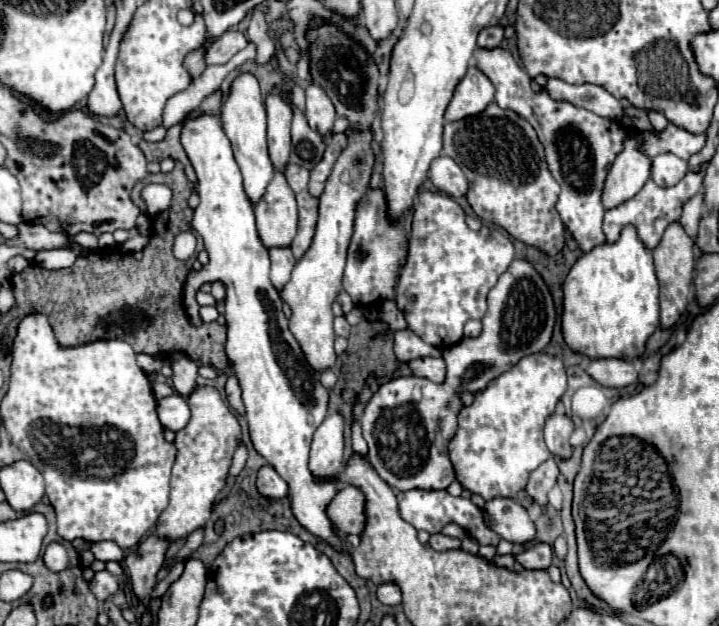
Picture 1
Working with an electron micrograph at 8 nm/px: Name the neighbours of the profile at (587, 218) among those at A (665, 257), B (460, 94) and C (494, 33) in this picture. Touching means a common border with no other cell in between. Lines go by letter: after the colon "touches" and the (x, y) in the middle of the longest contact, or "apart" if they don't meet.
A: apart
B: touches (487, 77)
C: touches (488, 49)

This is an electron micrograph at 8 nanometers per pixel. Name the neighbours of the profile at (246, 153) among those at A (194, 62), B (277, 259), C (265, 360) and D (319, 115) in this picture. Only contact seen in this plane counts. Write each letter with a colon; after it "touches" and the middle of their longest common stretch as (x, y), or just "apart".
A: apart
B: apart
C: touches (235, 161)
D: apart

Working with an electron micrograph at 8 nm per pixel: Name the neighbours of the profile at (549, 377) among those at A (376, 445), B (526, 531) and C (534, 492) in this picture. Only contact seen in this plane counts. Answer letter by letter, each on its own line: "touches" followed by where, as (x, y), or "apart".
A: touches (450, 441)
B: touches (501, 497)
C: touches (534, 470)

